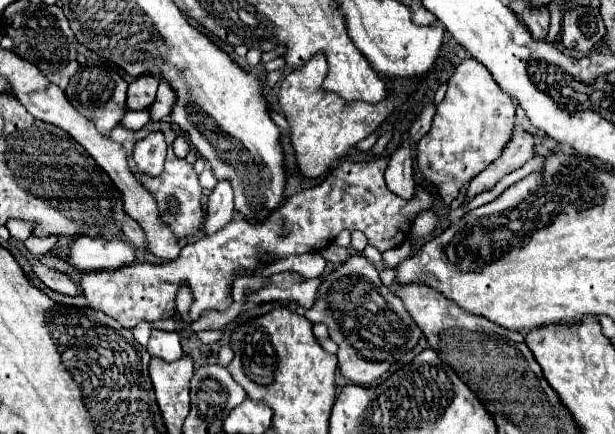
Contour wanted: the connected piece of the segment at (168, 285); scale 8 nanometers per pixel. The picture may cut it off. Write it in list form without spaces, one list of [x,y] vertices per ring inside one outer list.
[[[371,158],[369,162],[343,162],[339,164],[319,186],[303,190],[291,198],[285,200],[285,204],[275,210],[265,222],[247,222],[245,218],[231,220],[223,230],[207,236],[207,238],[197,238],[195,242],[187,244],[181,250],[181,256],[173,262],[165,264],[135,264],[131,268],[115,270],[115,272],[81,272],[81,292],[85,294],[89,306],[93,310],[101,310],[107,316],[115,318],[123,328],[135,328],[139,322],[155,322],[161,318],[169,318],[169,312],[175,312],[175,296],[181,286],[187,286],[193,294],[193,304],[189,308],[191,320],[197,320],[203,310],[215,308],[215,310],[225,310],[231,304],[231,282],[233,276],[237,274],[239,268],[247,270],[257,270],[263,268],[257,260],[259,254],[269,254],[273,258],[287,258],[291,254],[305,254],[305,252],[315,252],[323,250],[329,246],[335,236],[341,230],[359,230],[367,236],[369,246],[375,246],[379,252],[385,252],[389,248],[395,248],[403,244],[409,238],[411,224],[415,216],[429,206],[433,206],[433,194],[425,188],[417,188],[417,194],[413,200],[403,200],[389,192],[383,172],[387,166],[387,158]]]

